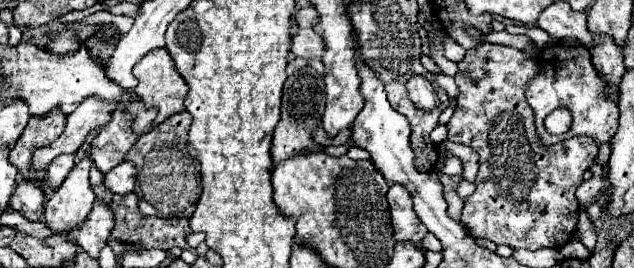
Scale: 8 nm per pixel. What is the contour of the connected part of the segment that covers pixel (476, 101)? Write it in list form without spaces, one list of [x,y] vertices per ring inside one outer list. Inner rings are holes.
[[[484,43],[486,53],[466,53],[462,61],[458,61],[458,73],[456,73],[456,85],[460,89],[460,95],[458,95],[458,103],[456,103],[456,109],[454,109],[454,115],[452,119],[448,121],[448,141],[454,141],[454,143],[462,143],[462,145],[468,145],[472,147],[478,155],[480,155],[480,171],[478,171],[478,177],[476,177],[476,191],[472,193],[472,197],[468,197],[464,201],[464,209],[462,209],[462,225],[470,231],[472,237],[484,237],[484,239],[490,239],[494,241],[496,245],[508,245],[512,249],[540,249],[540,247],[554,247],[554,249],[560,249],[564,243],[568,243],[574,235],[574,229],[576,229],[576,221],[578,221],[578,201],[574,197],[576,189],[580,187],[580,183],[583,183],[584,171],[594,163],[594,157],[598,153],[598,145],[594,145],[594,141],[590,141],[590,137],[573,137],[566,141],[554,145],[554,149],[546,149],[540,141],[538,141],[538,133],[536,133],[536,127],[534,127],[534,113],[530,109],[530,105],[526,103],[524,99],[524,89],[526,89],[526,81],[530,77],[534,77],[534,73],[538,73],[538,65],[534,63],[534,59],[528,59],[520,49],[514,49],[514,47],[506,47],[506,45],[492,45],[492,43]]]

